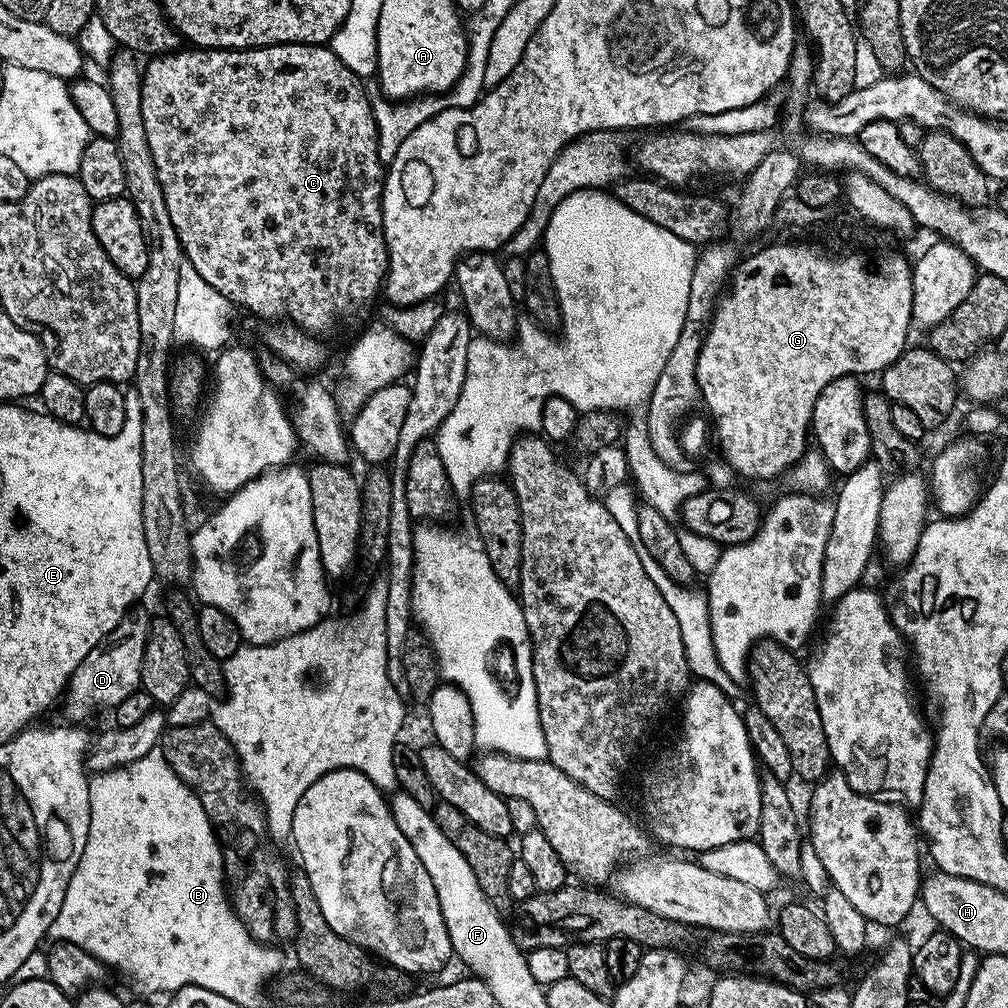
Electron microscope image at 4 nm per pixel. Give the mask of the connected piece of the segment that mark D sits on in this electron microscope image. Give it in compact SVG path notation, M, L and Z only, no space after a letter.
M135 607L132 614L124 616L103 644L94 646L94 650L82 658L78 670L74 670L68 679L68 687L62 696L64 716L68 719L65 721L84 722L87 716L94 715L99 708L115 710L122 698L130 698L130 694L141 687L140 675L144 665L150 615L140 607Z

